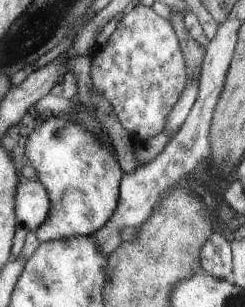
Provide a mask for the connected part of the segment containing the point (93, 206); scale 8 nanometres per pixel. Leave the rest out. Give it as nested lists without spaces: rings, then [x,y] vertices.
[[[54,113],[44,114],[38,127],[30,132],[25,143],[24,155],[27,164],[36,172],[35,179],[38,179],[46,189],[50,201],[46,219],[34,230],[39,243],[84,235],[91,236],[112,217],[114,207],[117,207],[116,203],[120,201],[118,197],[120,167],[114,161],[116,155],[112,157],[107,147],[106,149],[104,147],[106,146],[96,141],[96,137],[86,133],[86,129],[78,121],[70,122],[66,117],[54,117]]]

